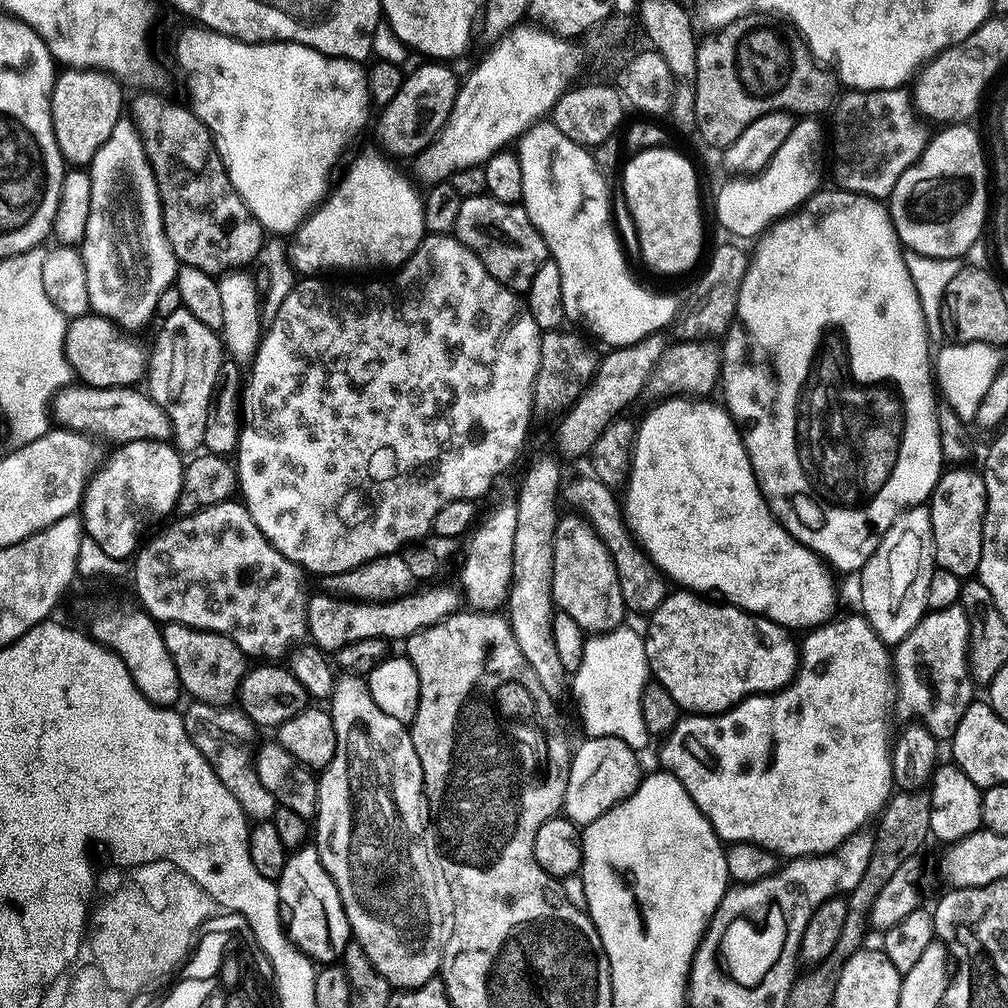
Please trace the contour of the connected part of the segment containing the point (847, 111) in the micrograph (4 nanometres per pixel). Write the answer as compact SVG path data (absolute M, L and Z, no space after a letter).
M903 87L879 88L869 92L848 90L835 101L834 111L831 113L832 128L830 124L830 152L832 148L835 187L844 188L847 192L887 198L891 196L898 178L902 178L902 174L922 154L922 150L928 145L930 131L924 124L904 128L904 91Z

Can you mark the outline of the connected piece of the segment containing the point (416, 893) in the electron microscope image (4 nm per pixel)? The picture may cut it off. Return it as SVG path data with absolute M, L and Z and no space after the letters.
M355 674L337 675L332 685L330 711L336 735L336 749L334 758L318 776L314 846L322 858L322 866L326 866L330 878L334 878L334 882L338 886L338 894L342 898L342 906L346 910L346 918L350 922L352 940L360 944L362 950L366 950L366 958L370 958L370 962L374 962L374 970L378 970L378 974L382 974L382 978L386 978L386 982L391 984L393 989L411 990L422 986L439 973L444 947L446 942L450 942L450 934L454 930L454 914L456 913L456 900L447 871L442 863L441 853L438 851L438 840L434 835L434 824L428 811L428 799L424 796L422 762L418 762L418 750L414 750L411 731L402 722L398 722L398 718L390 718L390 714L382 714L382 710L378 710L378 702L374 702L365 677Z

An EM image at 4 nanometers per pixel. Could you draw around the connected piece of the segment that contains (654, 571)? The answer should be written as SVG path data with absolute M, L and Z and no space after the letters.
M585 474L581 480L574 481L569 488L567 485L566 496L567 492L570 503L585 508L585 510L580 510L586 513L586 518L591 521L593 530L599 534L602 542L608 547L608 553L612 555L612 561L618 570L625 609L629 613L644 612L643 614L651 614L668 596L670 584L664 573L660 571L659 566L637 543L636 537L628 528L624 509L617 493L591 474Z

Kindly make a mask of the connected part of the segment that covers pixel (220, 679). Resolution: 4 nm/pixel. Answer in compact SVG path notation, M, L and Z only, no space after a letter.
M164 624L162 631L166 650L177 667L181 689L187 695L189 692L193 701L228 706L239 697L240 683L246 673L246 657L229 636L204 632L200 628L188 628L184 624Z

